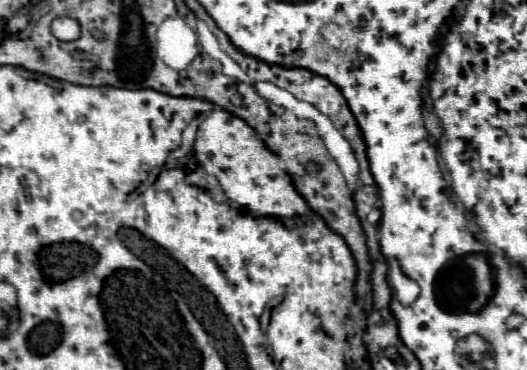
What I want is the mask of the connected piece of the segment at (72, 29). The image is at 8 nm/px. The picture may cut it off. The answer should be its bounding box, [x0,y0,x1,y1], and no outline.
[51,18,81,41]

